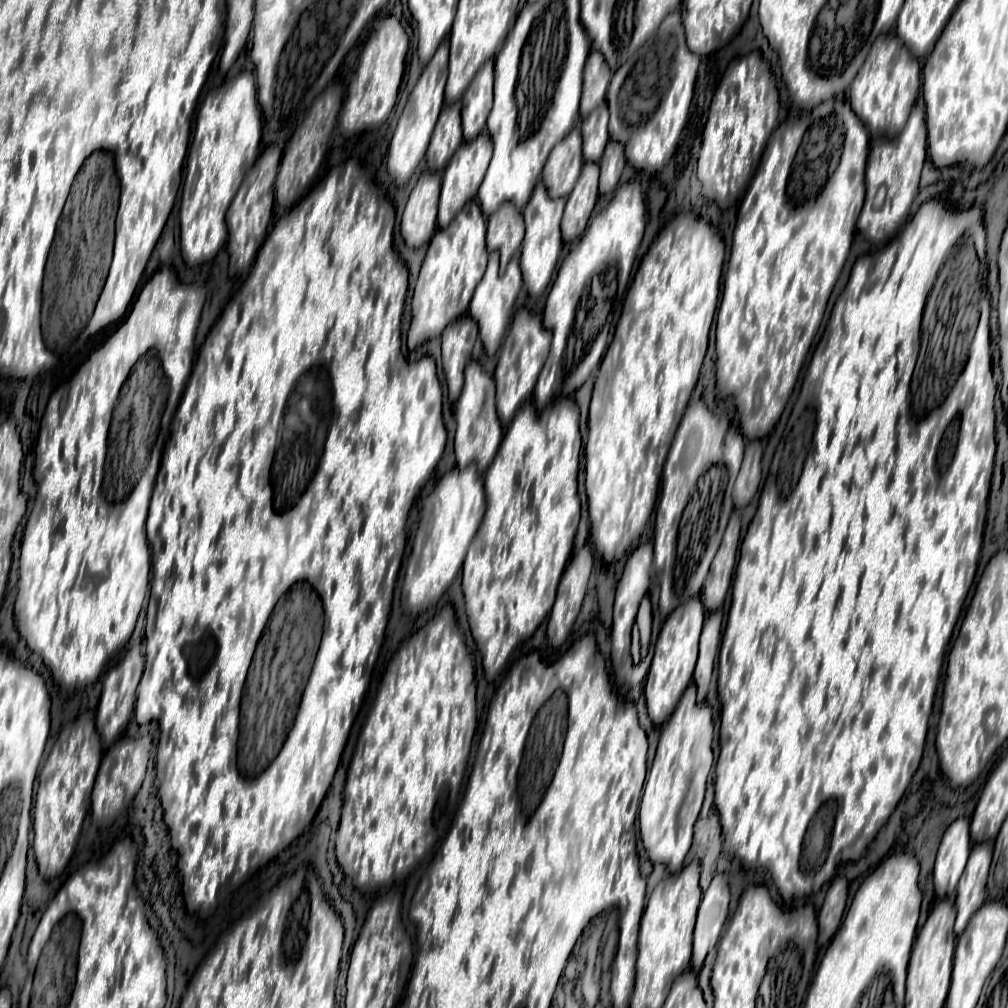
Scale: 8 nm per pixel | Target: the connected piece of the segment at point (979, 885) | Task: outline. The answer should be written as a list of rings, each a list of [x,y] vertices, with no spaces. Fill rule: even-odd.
[[[972,846],[966,864],[966,874],[958,882],[956,894],[956,934],[962,934],[970,916],[986,900],[986,878],[992,860],[992,846]]]

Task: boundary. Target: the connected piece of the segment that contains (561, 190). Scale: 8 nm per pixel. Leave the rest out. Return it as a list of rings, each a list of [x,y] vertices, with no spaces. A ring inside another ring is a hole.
[[[574,126],[574,130],[570,130],[570,134],[566,134],[566,138],[558,142],[558,146],[554,146],[542,170],[542,180],[552,198],[566,198],[572,192],[580,176],[582,162],[582,138],[578,128]]]

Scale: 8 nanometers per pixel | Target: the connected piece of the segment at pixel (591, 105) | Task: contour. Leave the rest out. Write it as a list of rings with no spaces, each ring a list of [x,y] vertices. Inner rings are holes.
[[[590,50],[586,66],[584,66],[584,78],[582,78],[582,102],[580,102],[580,116],[586,118],[598,104],[606,100],[606,90],[610,82],[610,68],[602,54],[598,50]]]

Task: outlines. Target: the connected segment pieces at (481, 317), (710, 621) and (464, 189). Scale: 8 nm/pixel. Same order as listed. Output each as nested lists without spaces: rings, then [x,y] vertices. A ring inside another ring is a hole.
[[[490,254],[484,278],[478,284],[478,288],[476,288],[474,296],[472,296],[472,302],[470,302],[470,316],[478,322],[482,342],[484,342],[484,346],[486,346],[486,350],[490,354],[496,354],[496,350],[500,348],[500,344],[504,340],[510,318],[512,318],[514,310],[516,310],[516,296],[518,296],[520,284],[522,284],[522,276],[520,276],[520,268],[518,268],[518,256],[514,256],[510,260],[510,266],[506,266],[506,270],[500,272],[498,254]]]
[[[718,610],[718,614],[706,614],[702,636],[700,636],[698,662],[696,662],[696,670],[694,670],[694,684],[698,688],[698,700],[702,700],[708,692],[714,660],[718,656],[718,646],[720,646],[720,626],[722,626],[720,610]]]
[[[478,134],[474,142],[462,142],[462,146],[458,146],[458,150],[454,152],[454,158],[450,158],[450,166],[446,166],[442,174],[442,192],[440,192],[440,208],[438,208],[440,228],[446,228],[452,222],[452,218],[460,212],[460,208],[474,198],[486,174],[490,158],[492,158],[492,142],[488,134]]]

